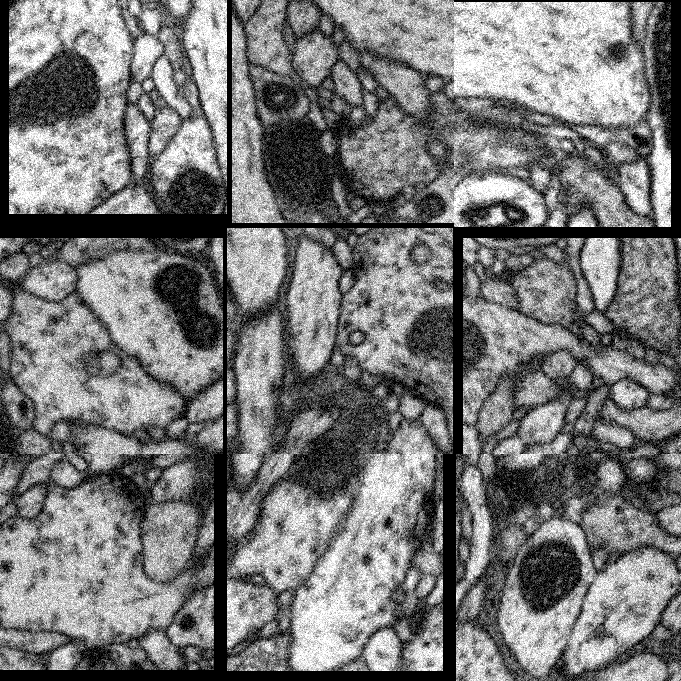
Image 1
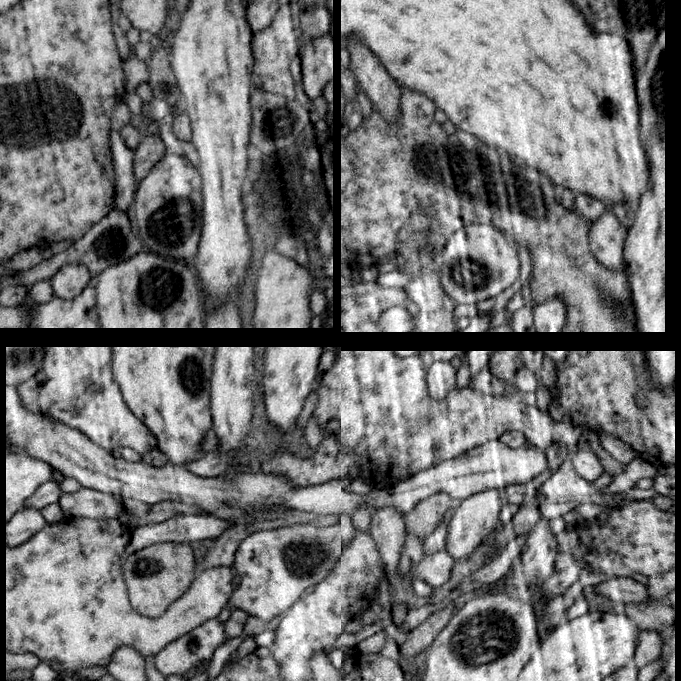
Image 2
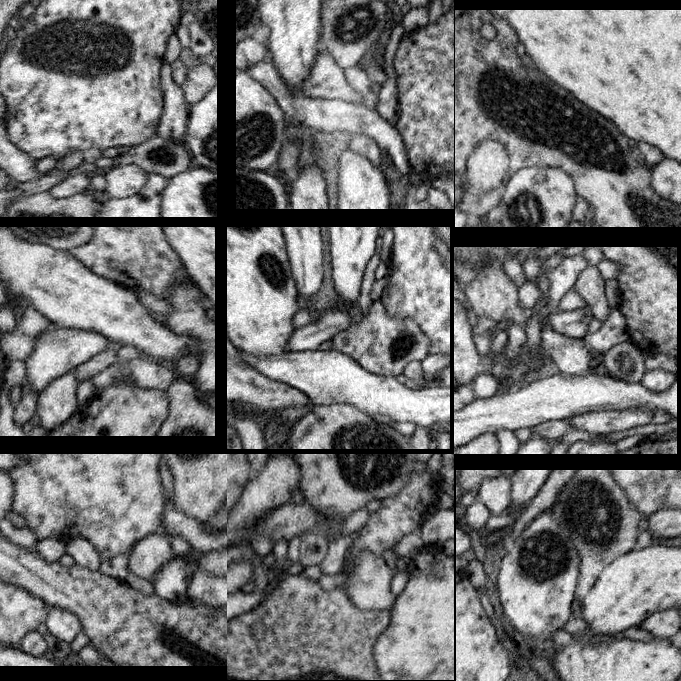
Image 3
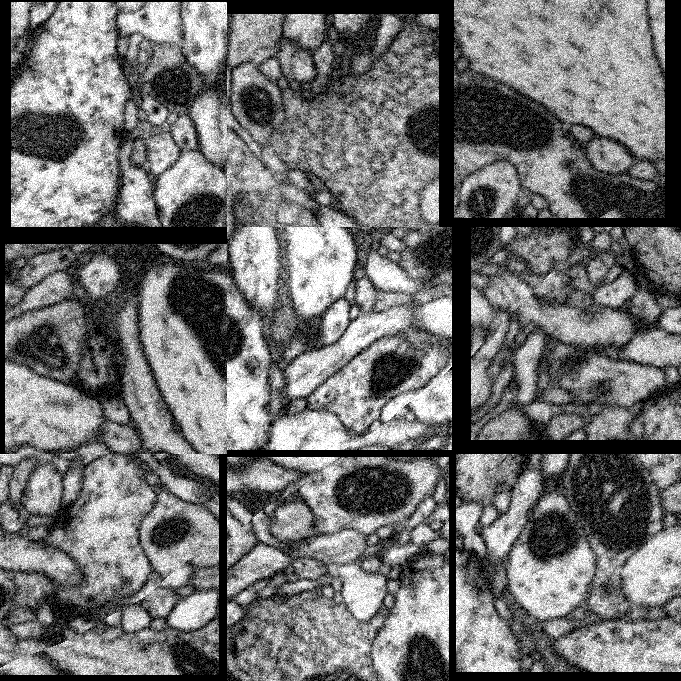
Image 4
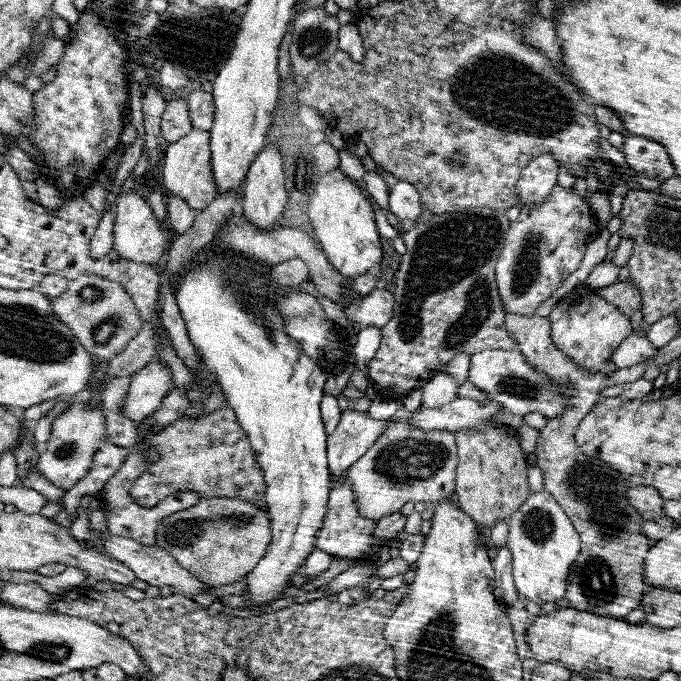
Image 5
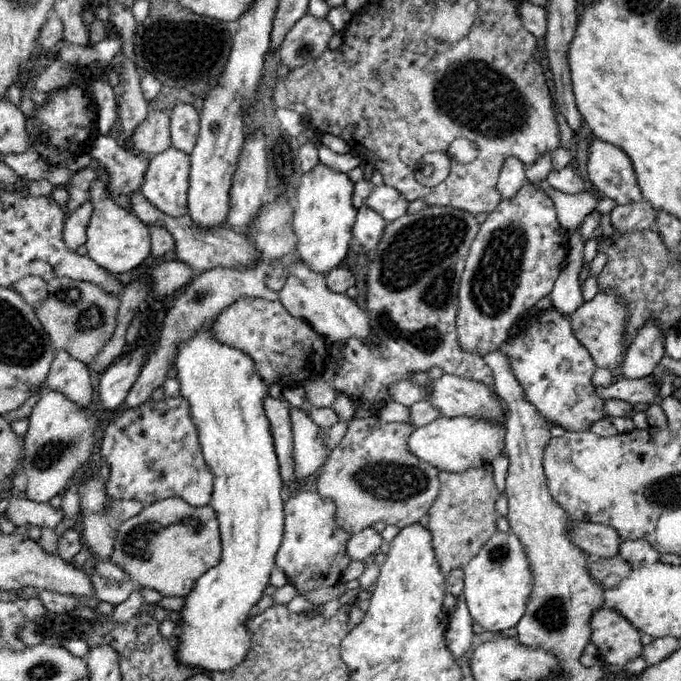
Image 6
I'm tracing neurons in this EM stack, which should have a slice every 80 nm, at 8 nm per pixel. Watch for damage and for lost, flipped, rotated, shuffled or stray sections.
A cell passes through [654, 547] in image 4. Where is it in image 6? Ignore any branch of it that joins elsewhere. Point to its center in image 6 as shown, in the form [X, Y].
[667, 600]

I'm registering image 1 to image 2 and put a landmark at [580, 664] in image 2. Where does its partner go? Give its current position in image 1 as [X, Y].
[639, 599]

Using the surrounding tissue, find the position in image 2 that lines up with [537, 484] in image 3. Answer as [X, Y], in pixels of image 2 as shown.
[475, 560]

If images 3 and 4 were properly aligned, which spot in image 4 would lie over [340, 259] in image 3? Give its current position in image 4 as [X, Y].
[302, 306]

